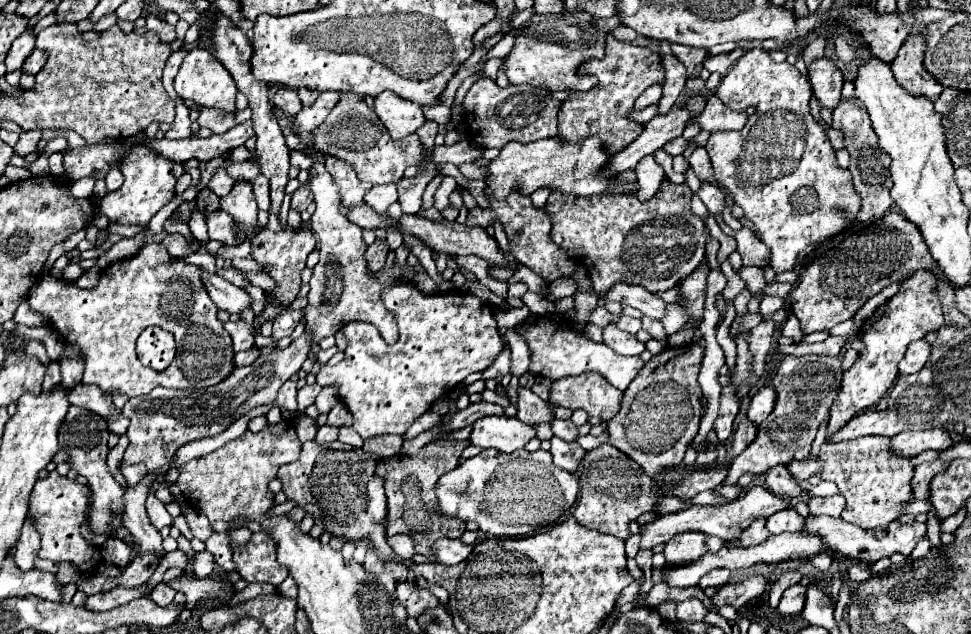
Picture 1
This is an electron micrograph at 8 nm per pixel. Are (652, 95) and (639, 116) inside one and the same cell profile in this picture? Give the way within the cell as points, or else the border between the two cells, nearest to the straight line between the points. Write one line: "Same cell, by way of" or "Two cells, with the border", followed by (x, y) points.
Two cells, with the border (635, 110), (642, 111), (643, 109), (651, 105), (658, 104)

